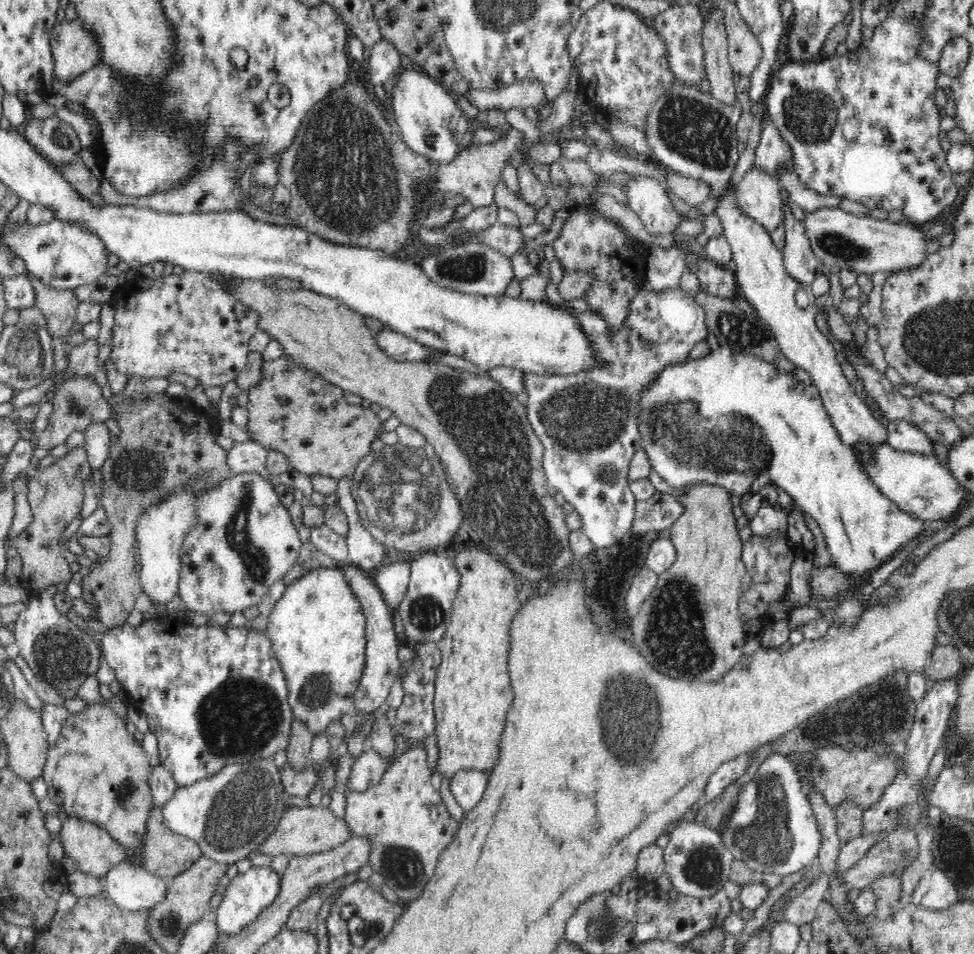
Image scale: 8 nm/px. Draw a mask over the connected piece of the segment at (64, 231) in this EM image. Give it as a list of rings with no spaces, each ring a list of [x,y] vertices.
[[[27,219],[18,228],[4,236],[4,244],[12,246],[14,253],[22,257],[26,263],[27,274],[34,275],[37,282],[53,286],[56,289],[75,289],[77,286],[90,284],[98,280],[106,272],[107,249],[97,233],[90,232],[89,228],[82,228],[80,224],[70,224],[68,220],[54,219],[46,224],[29,224]]]

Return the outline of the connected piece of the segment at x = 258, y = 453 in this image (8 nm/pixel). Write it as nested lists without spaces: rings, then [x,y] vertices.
[[[238,442],[227,452],[227,464],[232,474],[256,472],[267,476],[266,461],[269,452],[258,442]]]

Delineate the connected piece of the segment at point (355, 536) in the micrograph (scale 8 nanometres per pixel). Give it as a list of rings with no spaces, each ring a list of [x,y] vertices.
[[[353,525],[346,537],[348,561],[351,564],[364,570],[382,566],[385,547],[364,526]]]

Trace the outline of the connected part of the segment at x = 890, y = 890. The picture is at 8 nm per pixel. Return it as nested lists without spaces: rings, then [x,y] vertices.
[[[887,875],[877,879],[868,888],[877,897],[875,915],[889,917],[898,912],[901,907],[900,898],[902,896],[902,884],[899,878]]]

